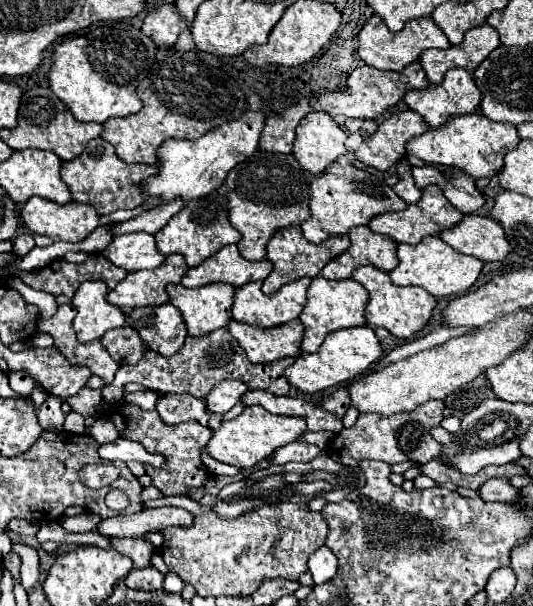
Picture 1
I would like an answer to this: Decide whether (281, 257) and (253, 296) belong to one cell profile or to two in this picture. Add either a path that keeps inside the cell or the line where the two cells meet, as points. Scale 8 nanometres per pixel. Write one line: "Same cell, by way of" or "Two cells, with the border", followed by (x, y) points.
Two cells, with the border (263, 281), (262, 292), (272, 295), (278, 292), (282, 286), (294, 282), (294, 280), (305, 277), (312, 279)

